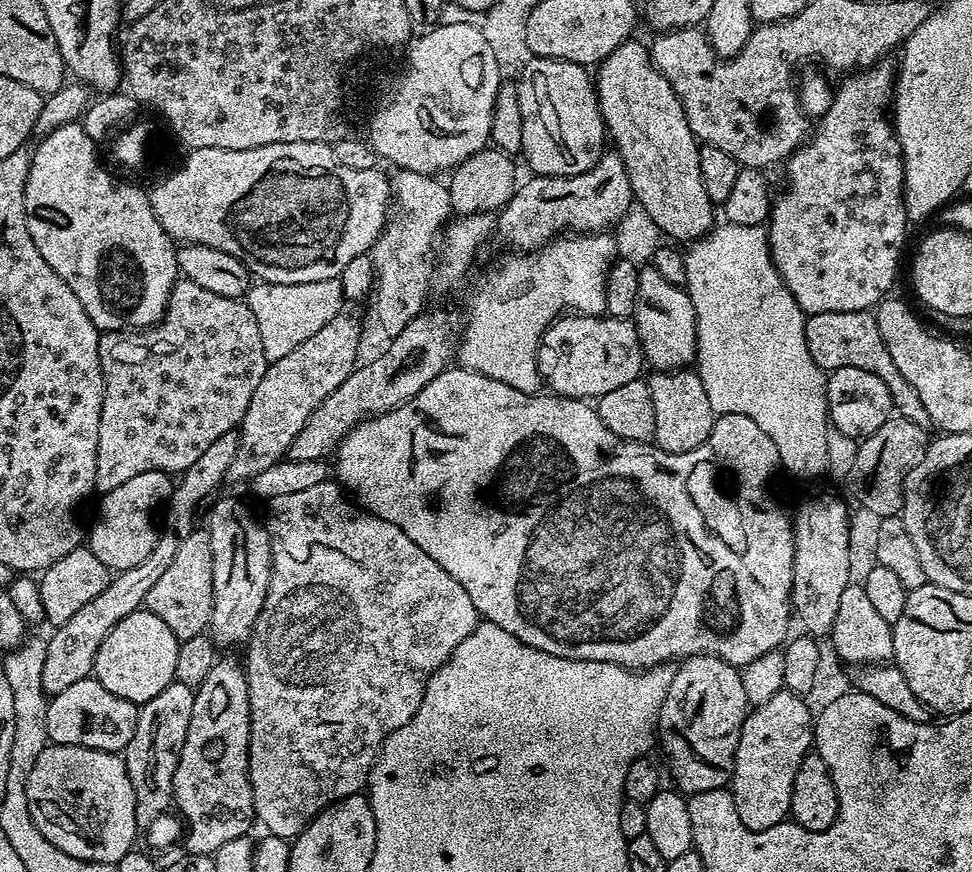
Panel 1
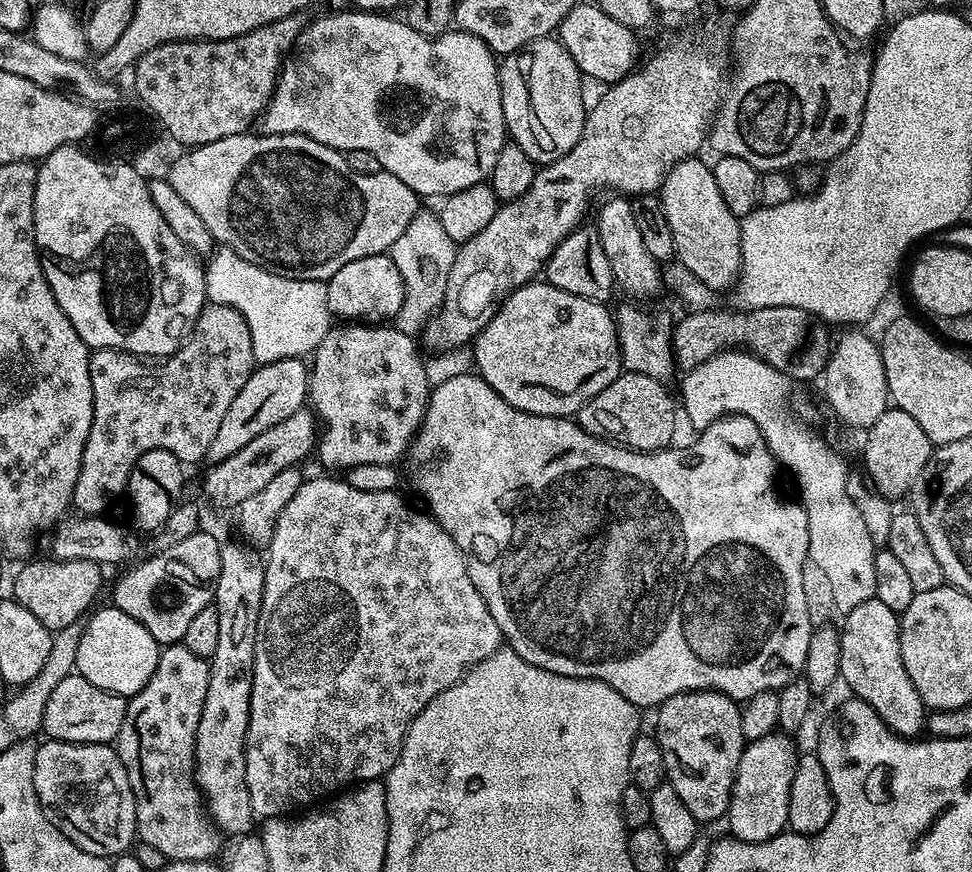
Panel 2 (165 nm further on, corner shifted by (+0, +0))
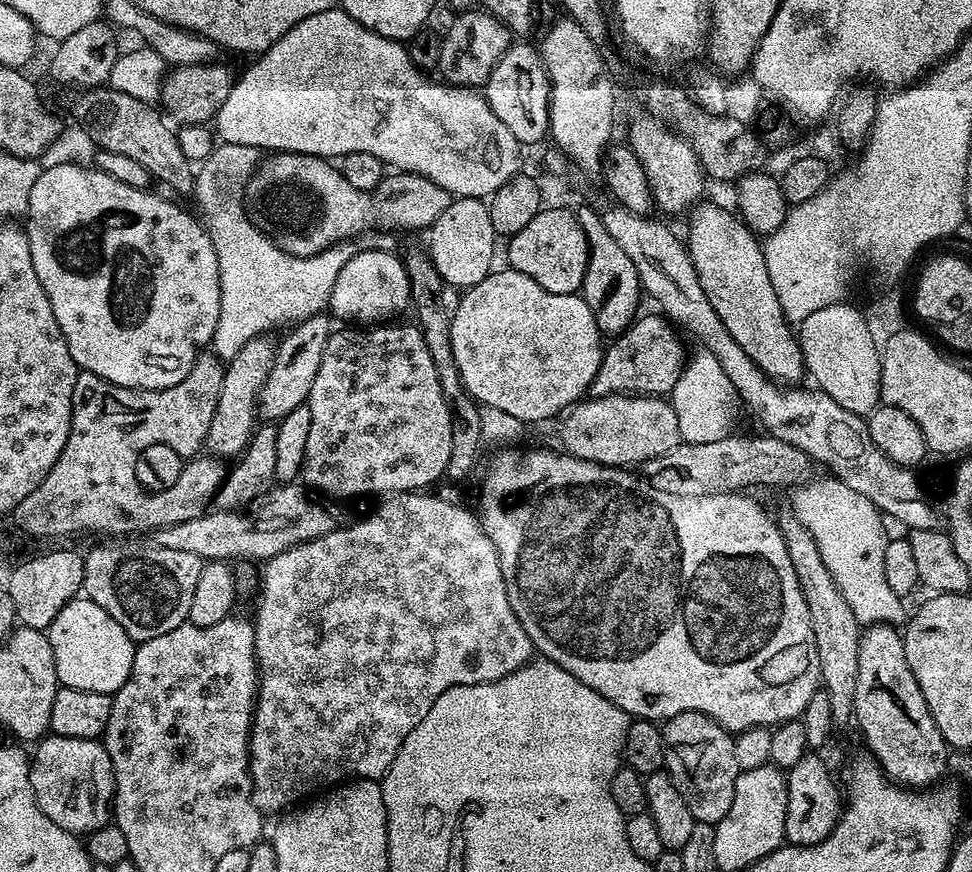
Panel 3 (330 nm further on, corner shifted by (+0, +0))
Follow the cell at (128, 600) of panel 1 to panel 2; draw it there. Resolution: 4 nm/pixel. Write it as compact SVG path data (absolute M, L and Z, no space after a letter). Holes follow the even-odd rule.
M299 357L259 365L226 410L226 415L214 434L214 442L210 442L207 459L215 462L229 458L241 450L242 446L249 445L263 430L268 430L283 419L301 411L308 398L309 379L309 367Z

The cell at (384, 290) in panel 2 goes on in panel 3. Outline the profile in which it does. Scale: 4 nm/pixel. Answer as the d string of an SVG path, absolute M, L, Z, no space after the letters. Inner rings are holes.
M372 248L369 252L352 252L342 266L332 287L328 305L340 322L351 322L356 326L372 326L377 322L388 322L404 307L408 308L412 299L411 280L407 276L405 261L392 252L379 252Z

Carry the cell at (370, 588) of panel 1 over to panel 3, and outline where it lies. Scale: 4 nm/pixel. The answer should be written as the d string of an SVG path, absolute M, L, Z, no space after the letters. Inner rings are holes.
M417 490L385 495L376 512L370 513L365 520L360 520L357 524L345 523L325 536L296 544L263 565L264 597L260 600L257 616L254 616L258 691L250 737L252 794L261 812L283 813L297 802L353 778L379 781L388 773L388 767L400 753L408 735L419 726L422 718L426 718L426 714L430 714L434 702L446 690L454 686L493 684L495 680L511 676L533 659L532 640L510 606L496 547L484 533L477 513L467 512L462 505L451 504L440 496L431 496L430 493L428 490Z

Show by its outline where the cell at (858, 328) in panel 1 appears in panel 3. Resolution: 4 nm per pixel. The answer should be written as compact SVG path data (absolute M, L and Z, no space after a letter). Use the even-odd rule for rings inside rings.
M663 315L643 316L615 337L609 343L612 345L604 348L604 358L590 389L592 396L635 394L667 397L671 393L686 367L681 333Z

